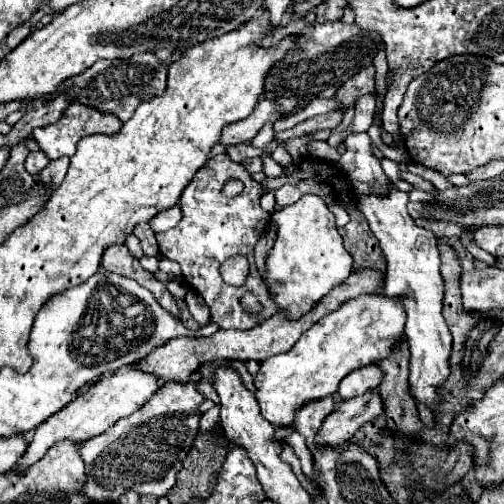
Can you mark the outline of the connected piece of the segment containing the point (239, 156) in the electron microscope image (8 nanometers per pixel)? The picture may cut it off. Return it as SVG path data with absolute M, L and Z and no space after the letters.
M245 143L245 145L235 145L235 147L231 147L227 153L229 153L229 157L231 157L233 161L243 161L243 159L249 159L249 157L257 157L257 155L261 155L259 149L251 147L249 143Z

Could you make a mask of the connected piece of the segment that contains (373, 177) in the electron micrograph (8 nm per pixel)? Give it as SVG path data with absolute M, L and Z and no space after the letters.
M349 133L343 143L345 153L337 165L349 181L361 181L367 185L371 185L371 181L379 181L379 185L389 185L367 133Z

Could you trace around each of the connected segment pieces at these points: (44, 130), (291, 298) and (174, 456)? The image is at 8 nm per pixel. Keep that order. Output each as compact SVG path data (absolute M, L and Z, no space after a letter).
M71 103L57 123L35 129L33 137L49 159L57 159L61 155L71 157L83 137L93 133L117 135L121 125L121 119L115 115L101 113L99 109L83 103Z
M311 193L303 195L297 203L281 207L279 211L275 211L271 215L271 219L277 227L277 241L267 255L267 273L265 273L267 287L269 287L269 293L275 295L273 299L279 305L279 309L287 311L289 317L301 317L321 297L325 297L333 287L337 287L339 283L343 283L351 275L353 259L343 247L343 239L341 239L339 229L335 225L335 215L329 211L327 203L317 195L311 195Z
M169 381L131 417L119 419L103 435L85 441L81 457L87 465L87 495L99 503L115 503L127 491L163 497L175 485L177 473L199 433L199 405L203 401L205 395L197 391L197 381Z

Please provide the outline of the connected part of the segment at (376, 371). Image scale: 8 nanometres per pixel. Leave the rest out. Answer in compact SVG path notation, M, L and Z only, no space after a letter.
M367 365L367 369L357 369L355 373L349 373L341 385L339 395L341 399L351 399L355 395L363 395L369 389L377 389L383 381L383 371L377 365Z

